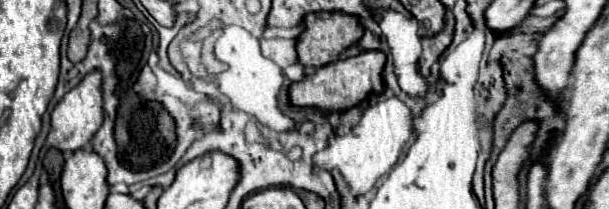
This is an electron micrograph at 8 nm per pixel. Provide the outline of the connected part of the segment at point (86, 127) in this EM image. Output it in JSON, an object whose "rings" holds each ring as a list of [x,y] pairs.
{"rings":[[[100,69],[90,71],[74,89],[70,89],[62,101],[54,107],[52,111],[52,121],[50,121],[50,133],[46,137],[46,143],[50,147],[58,147],[62,151],[76,151],[84,145],[90,143],[98,127],[102,125],[104,119],[104,99],[102,99],[102,73]]]}

